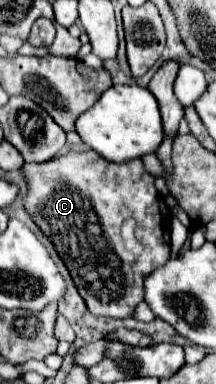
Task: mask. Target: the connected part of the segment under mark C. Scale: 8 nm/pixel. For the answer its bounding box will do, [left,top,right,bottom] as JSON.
[21,150,171,318]

